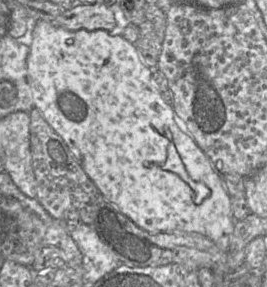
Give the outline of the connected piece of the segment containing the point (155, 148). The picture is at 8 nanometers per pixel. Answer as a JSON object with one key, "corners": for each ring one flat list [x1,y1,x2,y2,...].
{"corners":[[38,20,32,32,32,43,27,57,27,81,31,88,34,107,43,115,47,123,60,135,70,151,75,156,88,177,93,181,100,194,118,210,128,217,138,227,151,234,192,232,199,233,212,240,215,245,227,251,230,237,234,231,235,219,231,210,231,199,221,180,221,175,216,172,208,157,196,144,193,137,182,131,175,119,172,105,166,103,160,91,152,81,153,68,142,61,135,45,126,40,122,35,111,35,106,30,66,30,56,23]]}

